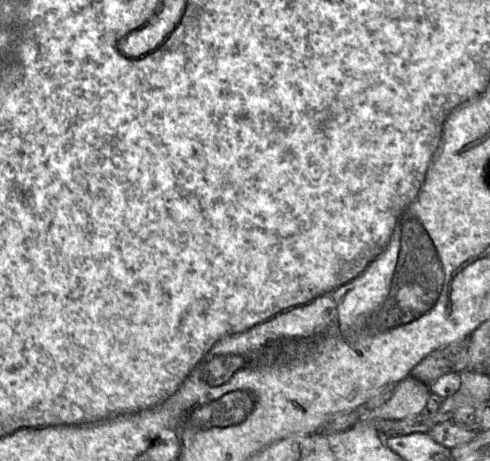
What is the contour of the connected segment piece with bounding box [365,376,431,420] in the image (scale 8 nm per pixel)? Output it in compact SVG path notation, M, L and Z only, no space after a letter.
M411 376L395 384L392 397L381 407L366 411L369 418L400 420L422 413L430 397L430 387Z

